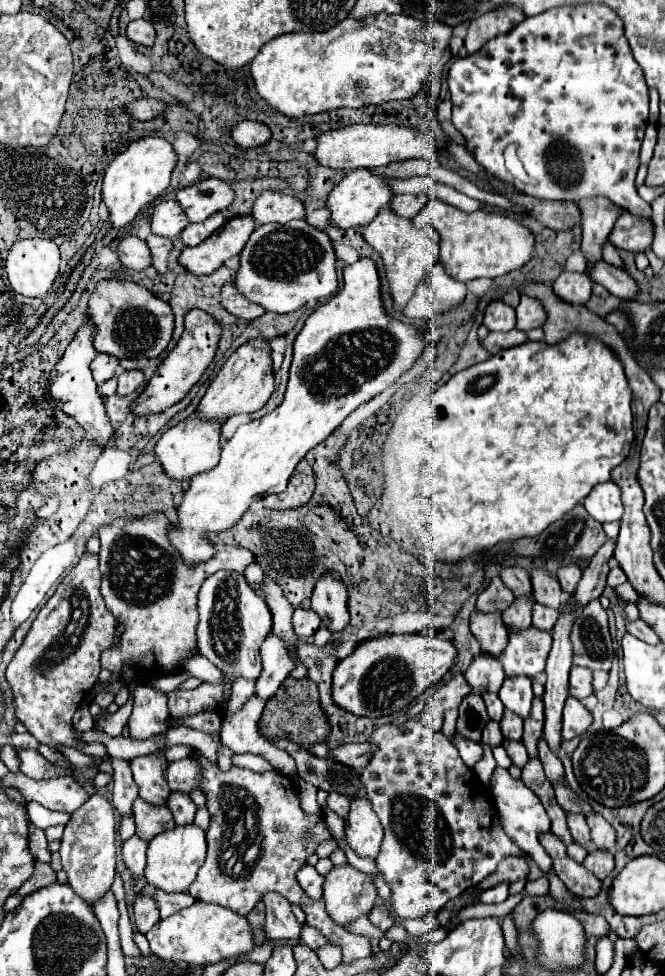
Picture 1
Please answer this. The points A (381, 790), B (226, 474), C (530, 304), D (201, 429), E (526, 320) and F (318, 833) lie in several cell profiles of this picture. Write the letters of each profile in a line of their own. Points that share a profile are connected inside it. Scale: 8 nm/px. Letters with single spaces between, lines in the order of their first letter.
A
B
C E
D
F

